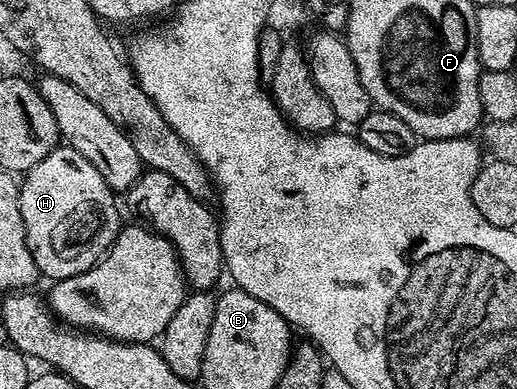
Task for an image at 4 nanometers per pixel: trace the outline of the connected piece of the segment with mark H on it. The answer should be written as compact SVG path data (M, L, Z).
M59 146L51 154L47 154L47 158L43 158L43 162L35 162L35 166L31 166L31 170L24 173L23 179L20 181L21 193L19 194L19 214L23 214L23 230L27 234L27 246L31 250L31 258L35 258L35 266L38 273L42 277L50 276L50 281L66 280L75 274L83 274L89 268L96 266L98 260L108 252L109 247L113 245L113 240L117 233L123 227L123 219L117 213L117 200L113 189L107 186L107 182L103 182L103 174L99 174L99 170L95 170L95 166L91 166L91 162L87 162L87 158L83 158L83 154L79 154L79 150L68 146Z

